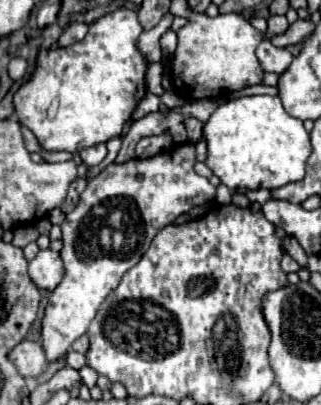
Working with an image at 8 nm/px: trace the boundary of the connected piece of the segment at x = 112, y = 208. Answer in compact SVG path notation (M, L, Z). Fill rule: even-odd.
M179 144L169 154L171 158L161 152L151 158L107 166L87 184L81 202L61 224L65 274L49 296L41 326L41 346L49 362L63 358L71 344L87 332L101 302L119 286L121 276L141 260L161 228L173 224L191 208L213 200L215 186L193 170L197 162L195 146Z

